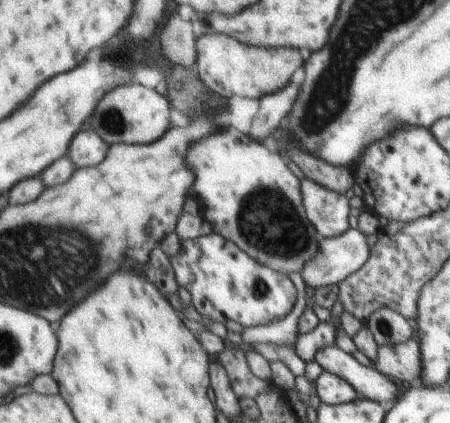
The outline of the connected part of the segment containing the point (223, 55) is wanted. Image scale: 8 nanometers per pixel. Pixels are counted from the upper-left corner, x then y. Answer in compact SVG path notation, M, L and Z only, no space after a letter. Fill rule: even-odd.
M222 33L199 36L197 49L197 74L211 91L227 99L241 97L261 100L284 90L293 74L305 66L301 52L295 48L257 48Z

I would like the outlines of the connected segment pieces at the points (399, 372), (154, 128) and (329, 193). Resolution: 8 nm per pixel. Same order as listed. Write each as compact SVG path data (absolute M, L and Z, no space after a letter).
M415 336L393 346L379 346L372 365L378 372L391 376L406 386L421 385L422 352Z
M123 84L113 88L105 94L105 98L99 102L100 106L94 113L93 130L95 130L110 146L118 143L129 145L151 145L159 141L171 128L171 106L170 100L163 94L159 94L153 88L145 88L143 84Z
M308 177L302 180L302 191L307 217L321 237L339 237L350 230L351 206L347 196Z

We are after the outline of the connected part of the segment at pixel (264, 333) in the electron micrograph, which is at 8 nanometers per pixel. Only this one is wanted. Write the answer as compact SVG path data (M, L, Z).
M289 273L289 278L293 280L295 288L297 288L297 302L293 306L293 312L287 316L287 318L279 321L275 321L271 325L257 326L257 328L244 328L242 332L242 340L247 343L259 342L261 343L273 343L277 346L291 346L297 350L297 342L301 338L301 334L298 333L297 323L303 310L305 310L307 300L304 296L305 282L302 275L299 273Z

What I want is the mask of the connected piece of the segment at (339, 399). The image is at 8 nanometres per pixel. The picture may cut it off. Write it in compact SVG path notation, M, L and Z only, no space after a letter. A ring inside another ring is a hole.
M323 371L315 383L316 392L322 403L341 405L351 403L357 398L351 384L337 374Z

